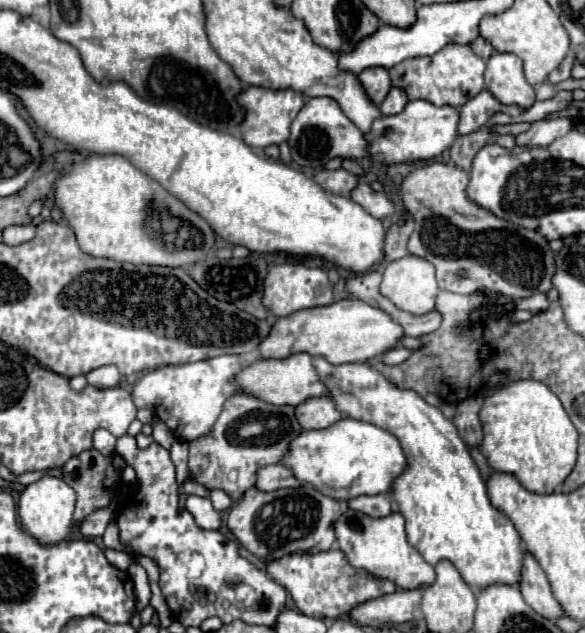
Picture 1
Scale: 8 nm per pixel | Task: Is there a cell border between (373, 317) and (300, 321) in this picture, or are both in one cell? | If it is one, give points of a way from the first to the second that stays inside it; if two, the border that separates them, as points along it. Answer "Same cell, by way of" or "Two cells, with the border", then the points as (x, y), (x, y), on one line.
Same cell, by way of (313, 319)

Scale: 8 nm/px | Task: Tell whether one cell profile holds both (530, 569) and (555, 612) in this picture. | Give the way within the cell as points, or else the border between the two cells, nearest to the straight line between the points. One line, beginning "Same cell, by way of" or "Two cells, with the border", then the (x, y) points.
Same cell, by way of (546, 591)

